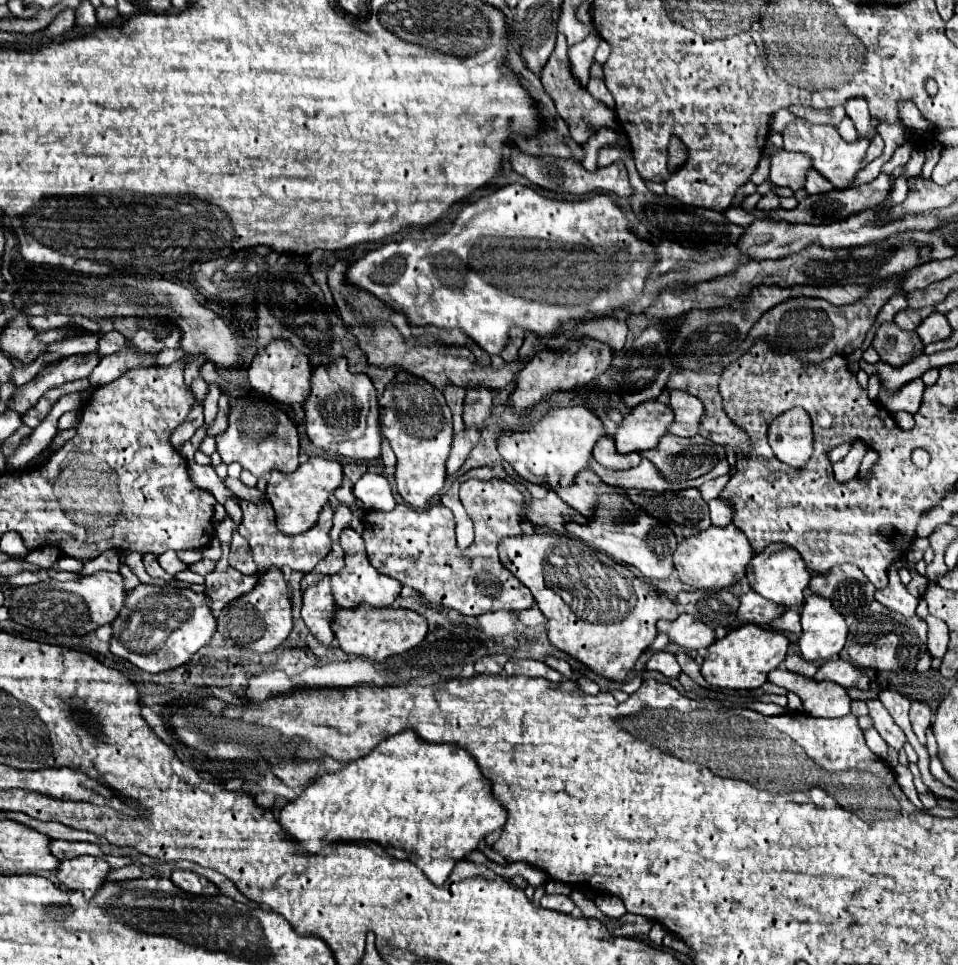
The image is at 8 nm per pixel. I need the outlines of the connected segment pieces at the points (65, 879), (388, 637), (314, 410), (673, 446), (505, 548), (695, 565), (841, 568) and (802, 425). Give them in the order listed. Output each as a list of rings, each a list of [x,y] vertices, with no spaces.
[[[80,855],[74,859],[64,859],[58,865],[56,877],[68,889],[80,889],[84,897],[94,897],[96,889],[106,881],[110,865],[102,857]]]
[[[388,607],[388,609],[336,609],[332,619],[332,631],[338,639],[340,649],[346,655],[384,661],[392,655],[404,653],[416,647],[426,637],[426,619],[414,611]]]
[[[340,357],[328,365],[314,365],[310,395],[304,403],[304,423],[310,441],[330,453],[340,453],[356,461],[380,457],[378,431],[378,395],[366,373],[350,373],[348,363]]]
[[[666,433],[658,447],[642,451],[642,457],[654,461],[660,473],[668,481],[688,481],[706,475],[716,461],[724,455],[722,447],[706,441],[702,435],[696,437],[676,437]]]
[[[548,533],[504,537],[498,543],[498,555],[502,565],[532,591],[540,611],[548,619],[550,643],[588,665],[594,673],[624,681],[628,671],[634,669],[636,659],[658,635],[656,623],[660,619],[676,619],[678,607],[666,593],[654,589],[638,577],[630,577],[630,589],[634,589],[634,609],[630,609],[622,621],[586,621],[586,617],[578,617],[578,613],[574,613],[574,605],[566,605],[566,601],[562,601],[562,573],[570,569],[570,561],[574,561],[578,553],[566,553],[566,545],[562,545],[562,541],[570,541],[570,537]]]
[[[708,527],[706,531],[692,533],[678,543],[674,553],[674,567],[678,569],[680,581],[692,589],[728,589],[746,575],[746,565],[750,563],[754,551],[746,541],[746,535],[734,527]]]
[[[850,563],[834,565],[828,573],[814,573],[810,579],[812,593],[826,597],[834,603],[834,609],[848,617],[850,613],[858,613],[870,601],[874,601],[874,585],[866,581],[864,573]]]
[[[794,407],[776,417],[768,429],[768,443],[780,461],[802,467],[813,451],[812,421],[808,413]]]

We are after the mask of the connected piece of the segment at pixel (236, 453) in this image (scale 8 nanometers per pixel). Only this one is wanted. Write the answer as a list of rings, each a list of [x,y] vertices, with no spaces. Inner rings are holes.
[[[264,397],[236,399],[236,403],[230,407],[228,429],[216,435],[216,449],[226,465],[236,461],[256,477],[266,475],[272,469],[278,469],[280,473],[292,473],[300,465],[298,429],[294,421],[278,403]]]

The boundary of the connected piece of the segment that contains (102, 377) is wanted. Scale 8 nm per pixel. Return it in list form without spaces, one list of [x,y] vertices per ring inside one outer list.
[[[128,347],[120,353],[114,355],[104,355],[102,361],[94,367],[94,371],[90,373],[90,383],[94,387],[98,385],[106,385],[114,379],[118,379],[122,373],[126,373],[128,369],[134,367],[150,367],[156,365],[156,355],[154,357],[146,357],[146,355],[134,355],[134,351]]]

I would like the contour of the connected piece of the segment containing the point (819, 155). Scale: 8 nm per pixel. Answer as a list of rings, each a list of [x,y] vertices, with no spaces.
[[[802,119],[792,121],[790,125],[786,125],[786,129],[782,131],[784,137],[784,149],[786,151],[798,151],[798,153],[808,153],[812,157],[812,166],[817,166],[819,171],[828,181],[832,181],[838,189],[844,189],[860,171],[862,167],[862,157],[866,155],[866,149],[870,145],[868,139],[858,139],[854,143],[846,143],[842,141],[842,137],[838,135],[836,127],[832,125],[822,125],[822,129],[818,129],[812,123],[806,123]]]

